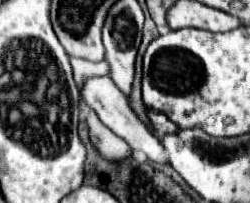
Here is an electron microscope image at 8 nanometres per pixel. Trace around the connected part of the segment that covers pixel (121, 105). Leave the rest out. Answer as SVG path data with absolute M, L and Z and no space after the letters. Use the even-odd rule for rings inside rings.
M92 77L84 83L82 89L82 99L96 111L96 115L100 117L100 121L112 129L118 137L122 137L130 147L132 147L133 157L138 161L150 161L158 163L158 165L168 165L168 157L164 153L164 147L160 143L160 139L154 135L154 131L150 131L140 119L138 115L130 109L128 99L124 99L124 93L112 83L110 77Z

